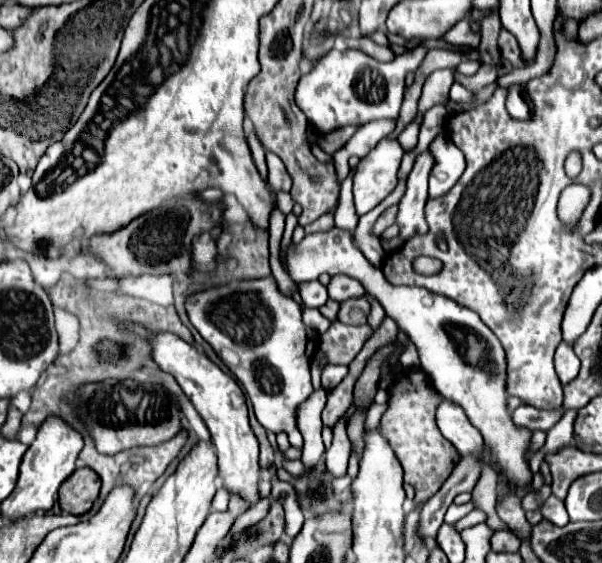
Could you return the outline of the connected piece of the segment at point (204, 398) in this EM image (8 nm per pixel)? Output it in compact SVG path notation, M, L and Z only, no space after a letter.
M162 332L154 336L152 344L154 344L156 364L178 380L184 394L190 398L198 414L204 418L218 452L218 470L224 488L230 494L236 494L244 502L254 506L260 500L258 482L262 470L258 464L258 440L248 424L248 406L240 386L234 382L234 378L224 374L212 360L200 356L194 346L190 346L188 342L184 342L174 334Z

